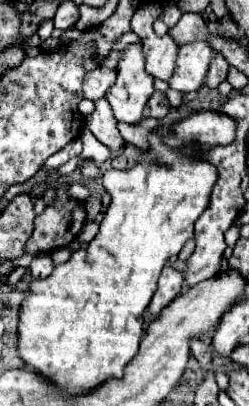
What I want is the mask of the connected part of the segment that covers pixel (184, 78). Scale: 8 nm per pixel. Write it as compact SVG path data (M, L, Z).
M193 42L179 48L175 74L169 78L169 88L177 92L195 92L203 86L213 50L207 42Z

